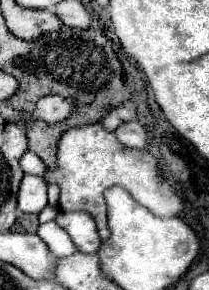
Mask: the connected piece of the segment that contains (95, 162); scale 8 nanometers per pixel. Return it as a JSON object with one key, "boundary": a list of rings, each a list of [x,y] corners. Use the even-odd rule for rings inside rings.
{"boundary":[[[101,123],[83,125],[69,129],[63,133],[57,145],[57,165],[51,171],[51,181],[59,185],[61,197],[59,207],[63,211],[87,211],[93,215],[99,227],[99,235],[105,239],[107,231],[107,217],[105,217],[105,199],[103,191],[107,187],[119,185],[133,195],[143,207],[159,217],[175,217],[183,209],[183,201],[177,197],[173,187],[161,179],[159,161],[141,149],[129,149],[121,145],[111,131],[105,131]]]}

